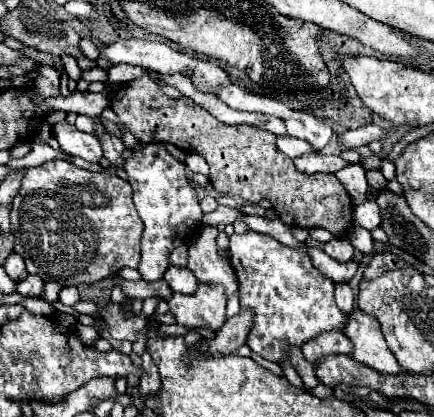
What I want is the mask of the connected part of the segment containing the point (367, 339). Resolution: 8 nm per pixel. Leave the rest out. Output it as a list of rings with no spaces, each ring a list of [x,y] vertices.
[[[354,309],[348,317],[348,327],[344,329],[344,333],[354,343],[352,357],[356,361],[386,375],[404,373],[404,369],[398,365],[396,357],[386,345],[386,339],[380,331],[380,323],[376,321],[376,317],[362,313],[360,309]]]

